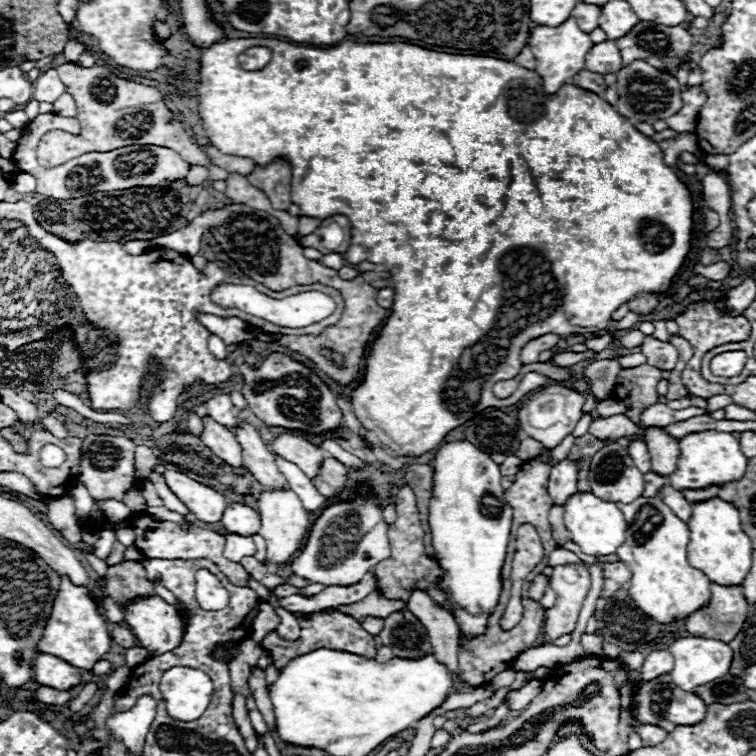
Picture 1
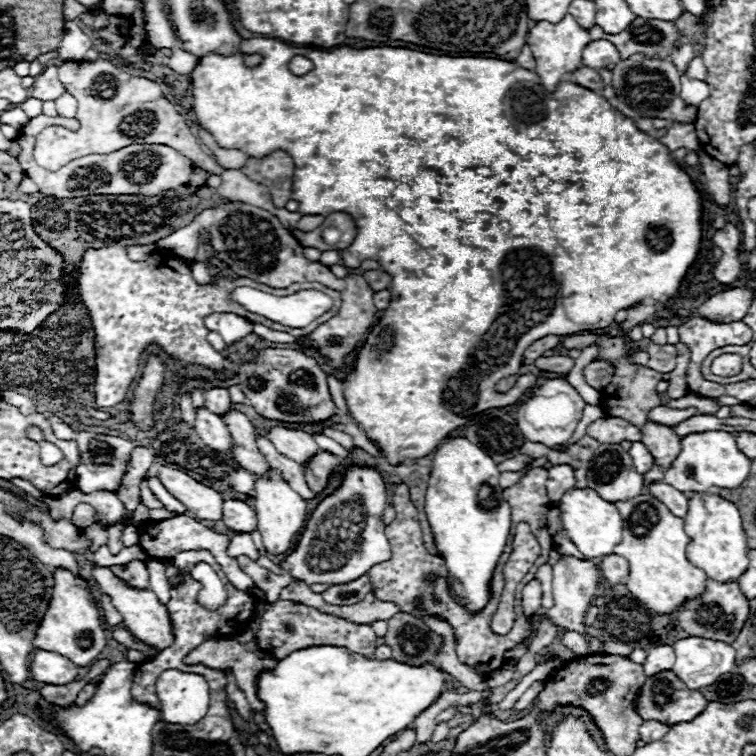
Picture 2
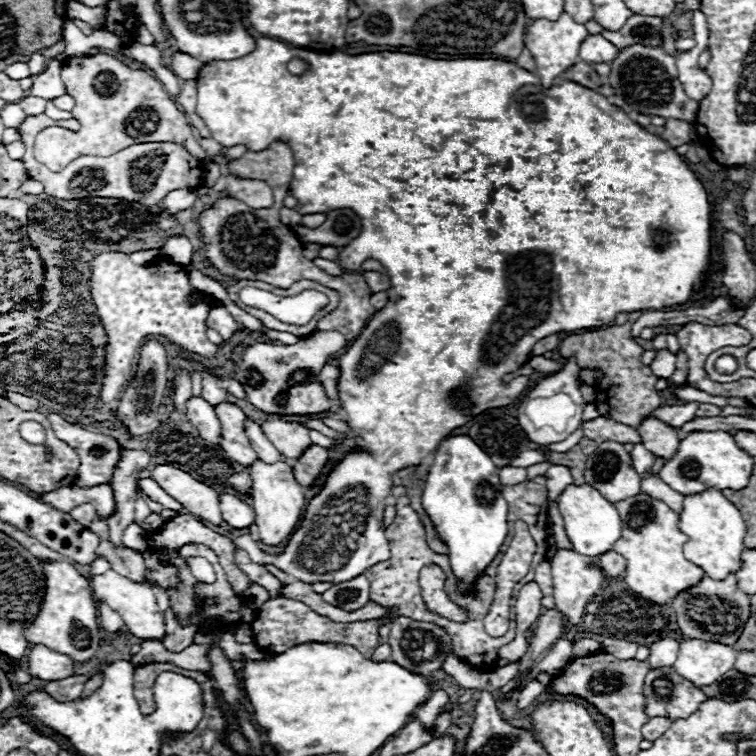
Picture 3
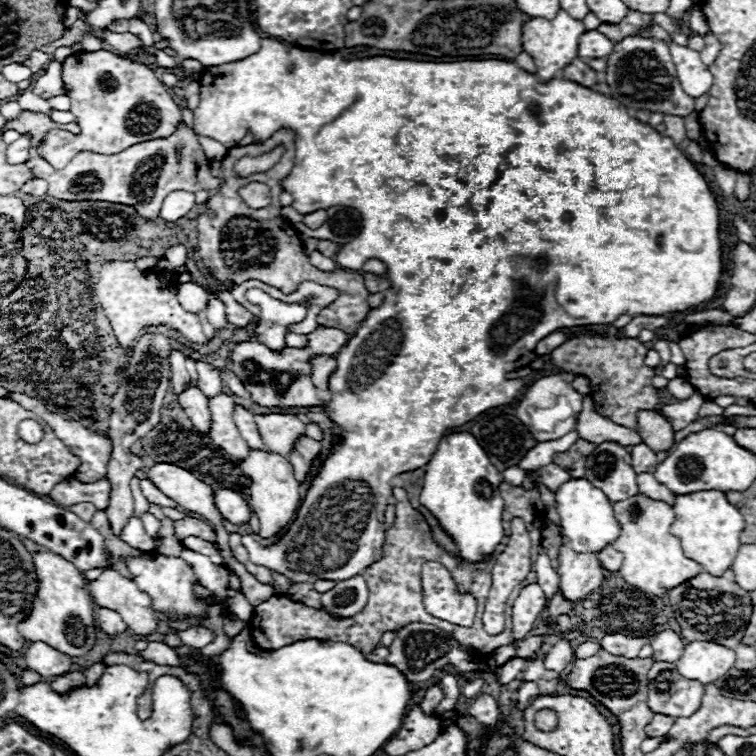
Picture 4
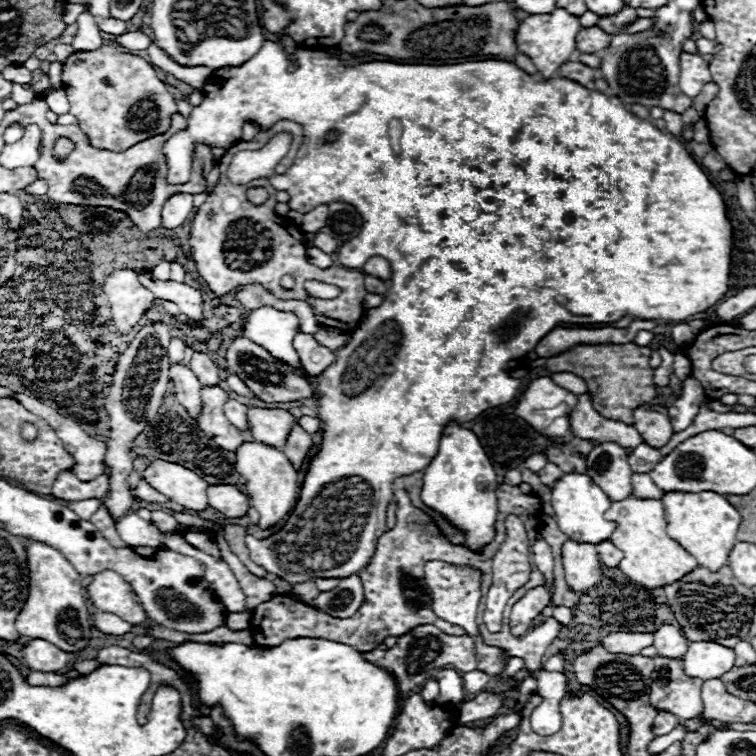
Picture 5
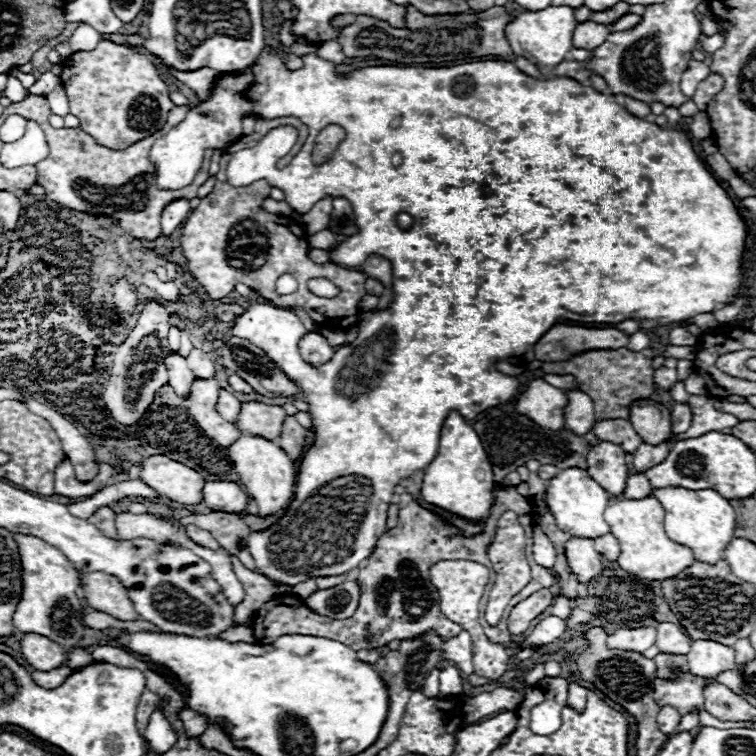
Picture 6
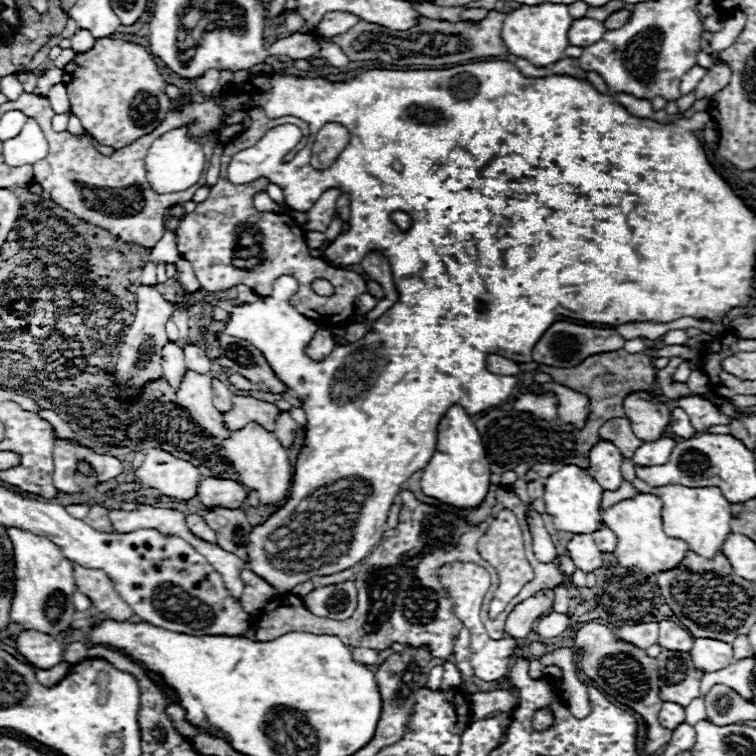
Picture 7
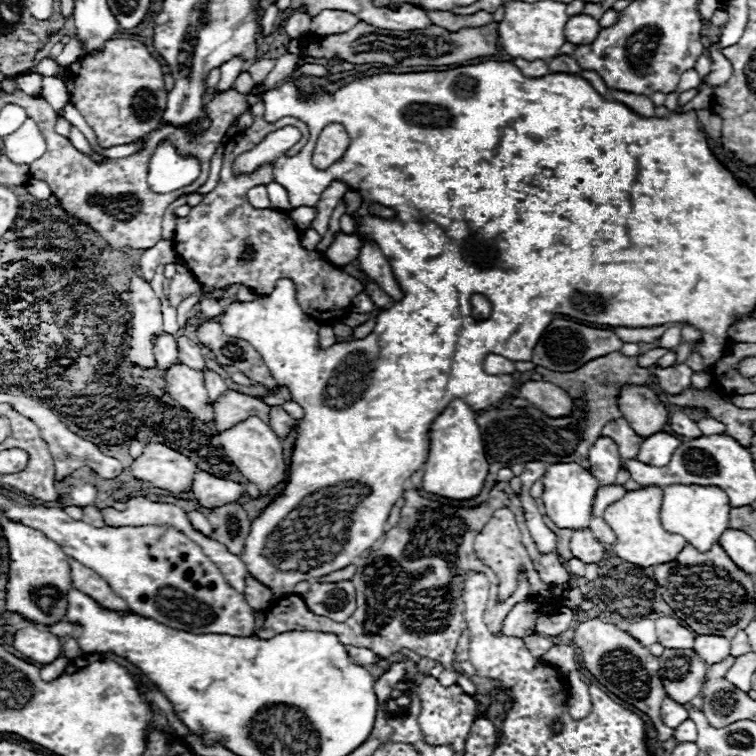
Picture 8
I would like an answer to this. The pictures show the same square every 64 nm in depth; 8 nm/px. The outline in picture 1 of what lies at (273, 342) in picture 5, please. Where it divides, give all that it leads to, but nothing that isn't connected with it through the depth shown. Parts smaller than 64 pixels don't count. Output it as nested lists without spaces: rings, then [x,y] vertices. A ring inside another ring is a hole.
[[[220,282],[218,286],[212,288],[212,302],[232,302],[234,306],[242,306],[244,312],[252,316],[260,316],[271,323],[279,326],[293,326],[293,328],[303,328],[311,324],[316,324],[330,316],[335,310],[335,303],[328,295],[318,291],[307,291],[284,300],[274,300],[270,296],[264,296],[252,286],[244,284],[230,284],[230,282]]]

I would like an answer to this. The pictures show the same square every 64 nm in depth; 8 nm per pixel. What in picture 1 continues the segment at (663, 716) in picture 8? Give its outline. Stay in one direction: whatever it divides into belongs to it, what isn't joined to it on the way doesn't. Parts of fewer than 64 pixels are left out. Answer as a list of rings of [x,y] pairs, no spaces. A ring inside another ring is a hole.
[[[644,724],[644,726],[640,728],[640,736],[642,736],[644,746],[656,746],[656,744],[660,744],[668,734],[666,734],[662,728],[656,728],[656,726],[652,726],[652,724]]]

